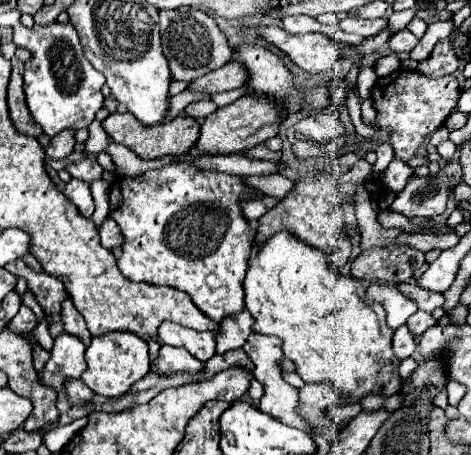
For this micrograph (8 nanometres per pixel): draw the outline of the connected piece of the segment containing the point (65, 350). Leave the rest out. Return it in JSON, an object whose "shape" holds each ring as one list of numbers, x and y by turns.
{"shape":[[61,332,55,338,55,346,51,350,51,358,45,366,45,372,39,374,41,382,45,382,47,386,53,386,57,390,59,412,65,412,69,408,69,402,65,400,65,394,63,394,65,378,79,378,83,374,83,370,87,368,83,354,85,354,83,340,77,338,75,334]]}

